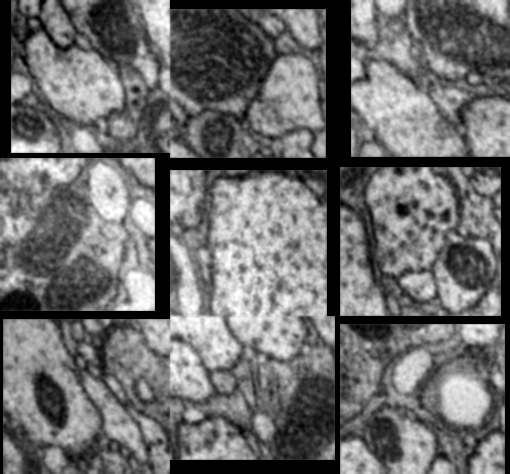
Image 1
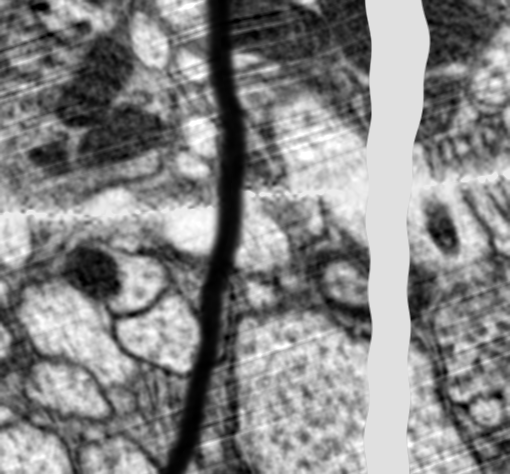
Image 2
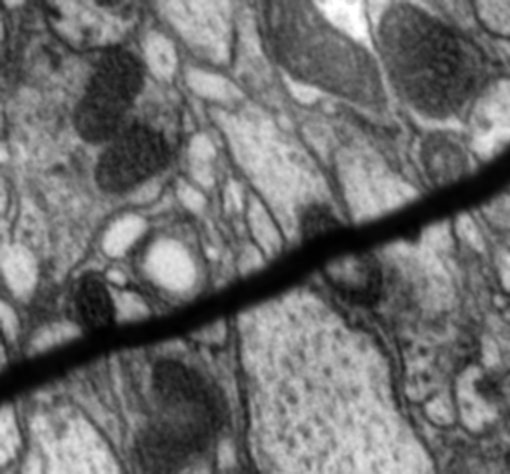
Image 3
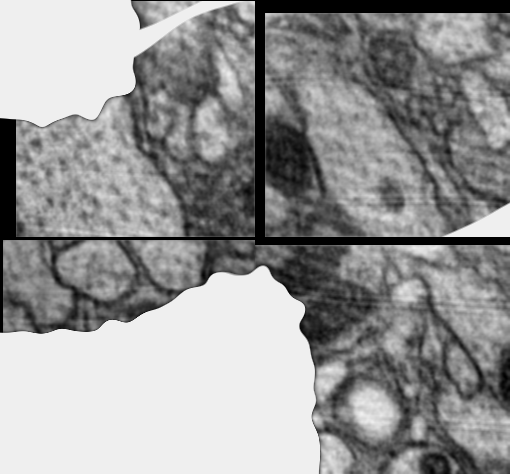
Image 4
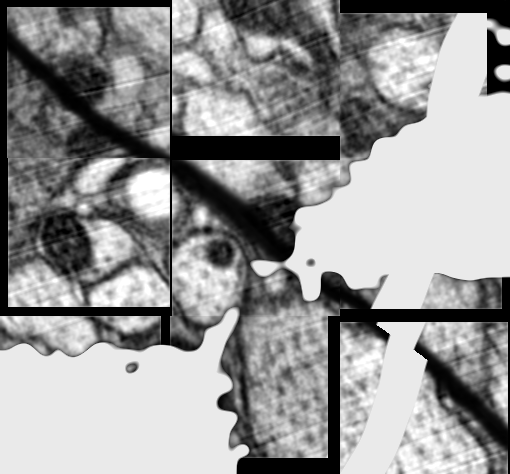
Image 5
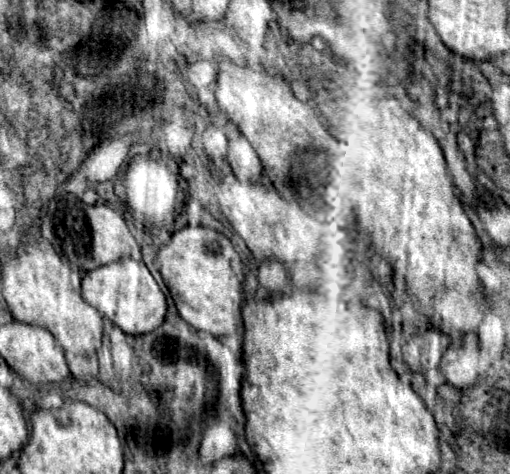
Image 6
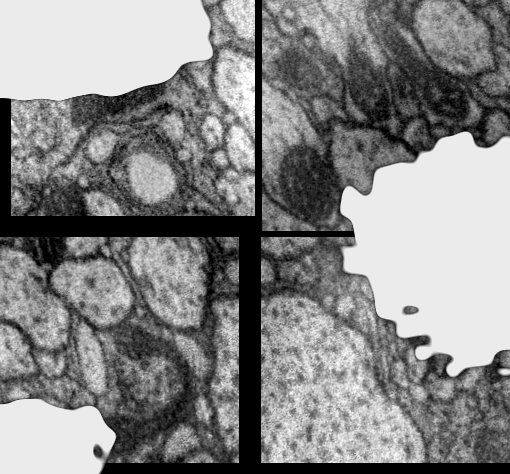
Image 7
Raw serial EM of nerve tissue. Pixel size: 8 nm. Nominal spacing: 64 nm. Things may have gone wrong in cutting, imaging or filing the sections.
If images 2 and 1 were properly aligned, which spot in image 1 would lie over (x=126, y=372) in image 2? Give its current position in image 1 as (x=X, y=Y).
(x=233, y=358)

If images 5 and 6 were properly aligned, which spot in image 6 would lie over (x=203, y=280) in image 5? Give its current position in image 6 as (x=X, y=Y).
(x=193, y=270)

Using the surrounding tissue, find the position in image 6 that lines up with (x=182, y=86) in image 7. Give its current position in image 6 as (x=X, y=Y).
(x=187, y=103)

